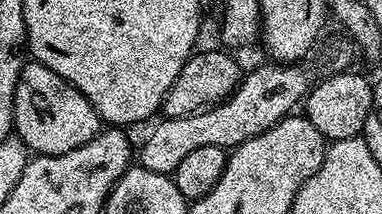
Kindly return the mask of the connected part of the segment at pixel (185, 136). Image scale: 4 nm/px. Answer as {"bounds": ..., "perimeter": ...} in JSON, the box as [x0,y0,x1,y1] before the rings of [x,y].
{"bounds":[139,61,311,176],"perimeter":[[[265,61],[262,67],[257,67],[254,71],[246,70],[240,85],[236,87],[232,95],[228,99],[224,99],[222,103],[218,103],[217,106],[207,107],[204,111],[197,112],[196,115],[180,115],[174,119],[162,118],[161,123],[154,122],[152,124],[154,127],[150,129],[145,144],[139,147],[140,166],[151,169],[151,173],[172,176],[179,161],[183,161],[183,157],[187,157],[187,153],[193,152],[194,149],[199,149],[203,145],[219,145],[226,149],[232,149],[243,141],[271,129],[271,125],[275,125],[287,115],[294,114],[296,107],[293,106],[296,103],[298,106],[311,90],[309,71],[301,66],[305,65],[286,65],[276,61]]]}

